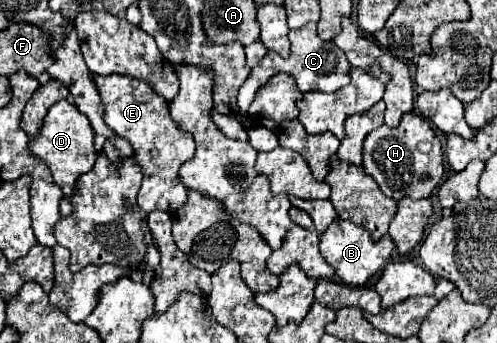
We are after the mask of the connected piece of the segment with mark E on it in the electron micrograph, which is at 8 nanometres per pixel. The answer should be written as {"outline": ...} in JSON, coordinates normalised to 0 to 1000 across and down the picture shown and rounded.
{"outline":[[[191,216],[191,245],[207,292],[211,362],[268,426],[264,461],[284,484],[288,531],[276,566],[280,606],[296,624],[308,612],[352,618],[376,589],[376,548],[360,525],[360,490],[392,455],[388,397],[360,379],[360,367],[340,338],[336,297],[304,257],[300,239],[247,216]]]}

